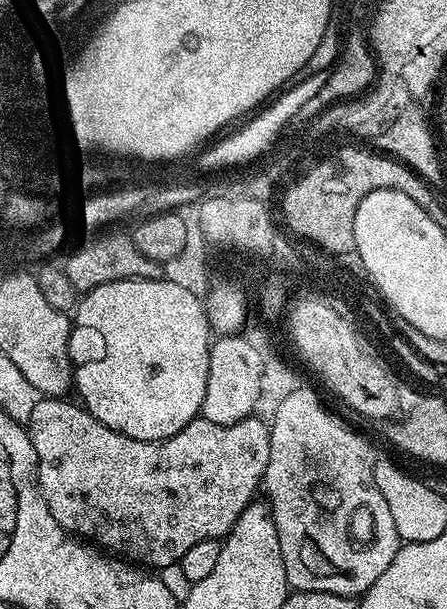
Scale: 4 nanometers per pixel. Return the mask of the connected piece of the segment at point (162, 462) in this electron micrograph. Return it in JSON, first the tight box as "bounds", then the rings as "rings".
{"bounds":[27,396,271,568],"rings":[[[43,396],[39,400],[39,404],[35,404],[35,408],[31,411],[27,429],[37,457],[37,484],[41,488],[41,495],[51,516],[55,516],[55,520],[64,530],[96,544],[102,551],[108,552],[110,555],[120,556],[141,568],[153,568],[149,566],[176,567],[180,563],[183,552],[187,552],[187,548],[199,544],[199,540],[224,539],[225,535],[231,532],[235,520],[239,520],[243,508],[247,508],[250,502],[258,497],[259,487],[267,472],[267,460],[271,456],[271,440],[269,439],[268,425],[264,421],[261,423],[257,416],[250,416],[226,426],[211,424],[211,420],[198,416],[191,420],[191,424],[187,424],[187,428],[175,432],[175,436],[164,438],[158,442],[148,442],[147,440],[135,440],[131,436],[115,432],[111,428],[107,428],[107,424],[100,422],[95,415],[89,413],[84,405],[78,404],[76,401],[74,401],[75,403],[65,401],[69,400],[64,397]]]}

